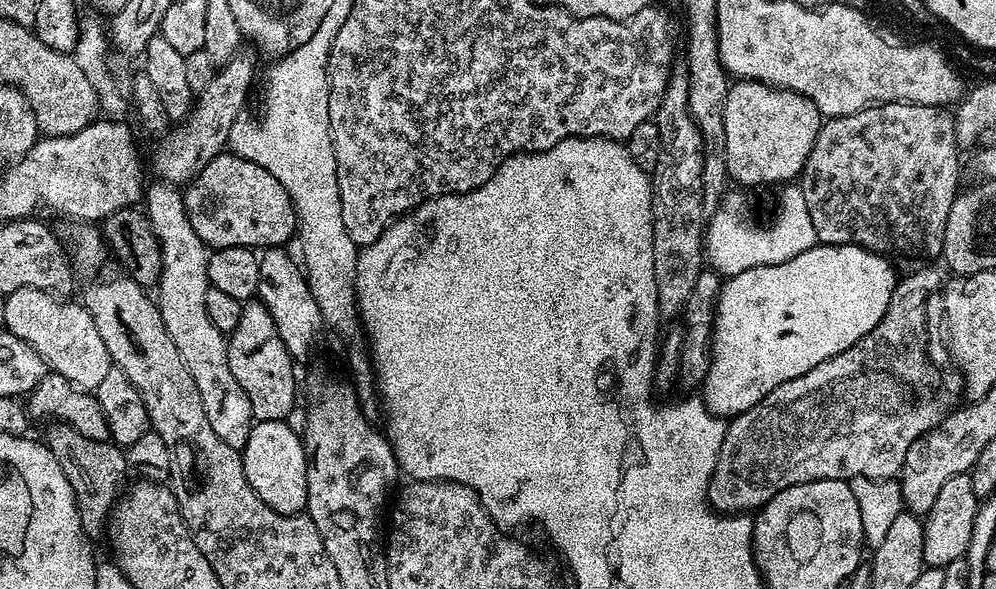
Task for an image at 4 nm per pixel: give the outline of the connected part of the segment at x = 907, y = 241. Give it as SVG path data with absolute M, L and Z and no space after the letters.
M874 104L849 116L825 119L798 177L817 241L853 244L881 254L920 248L924 256L939 257L944 251L946 218L961 187L956 152L956 117L944 106Z

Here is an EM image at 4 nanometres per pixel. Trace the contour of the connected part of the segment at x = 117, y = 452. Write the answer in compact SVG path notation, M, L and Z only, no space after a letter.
M59 422L51 425L46 443L48 449L58 458L58 466L62 466L62 474L70 481L74 490L76 505L80 511L80 521L84 532L90 538L103 537L109 516L113 507L121 495L120 479L126 473L126 456L117 445L104 440L91 440L78 434L69 424Z

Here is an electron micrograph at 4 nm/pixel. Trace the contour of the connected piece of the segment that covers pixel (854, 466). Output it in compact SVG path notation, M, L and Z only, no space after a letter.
M920 268L917 272L910 273L905 280L903 277L892 292L890 306L886 310L882 322L878 322L878 326L874 326L874 330L870 330L870 334L862 337L853 348L822 362L818 366L814 366L806 374L802 374L802 378L782 382L782 386L778 386L770 394L766 394L766 398L762 398L762 402L758 402L758 406L746 410L741 416L731 417L730 423L724 430L722 450L710 485L710 503L715 511L721 514L748 514L753 510L758 510L774 494L802 482L814 482L815 480L851 481L856 476L878 481L895 481L900 476L906 452L910 450L910 446L914 446L914 442L921 440L938 423L938 415L936 416L936 372L932 369L931 362L928 361L928 316L924 313L924 307L928 304L928 295L936 287L939 289L945 283L943 280L943 274L936 268Z

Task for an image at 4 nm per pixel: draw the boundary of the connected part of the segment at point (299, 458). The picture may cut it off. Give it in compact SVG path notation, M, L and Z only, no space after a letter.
M257 420L242 450L244 469L250 486L274 510L283 516L303 513L308 507L308 456L299 431L283 420Z

